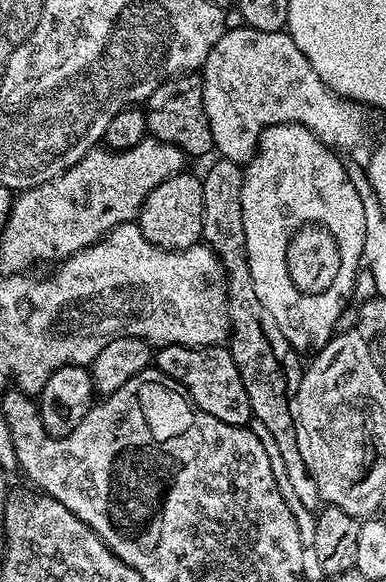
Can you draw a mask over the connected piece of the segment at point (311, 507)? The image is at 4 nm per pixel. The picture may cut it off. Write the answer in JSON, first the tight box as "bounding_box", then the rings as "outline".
{"bounding_box":[201,158,323,513],"outline":[[[217,158],[217,161],[203,172],[201,176],[203,186],[201,240],[208,244],[209,249],[219,258],[225,271],[225,297],[229,303],[231,329],[231,339],[227,347],[233,354],[233,361],[239,370],[239,378],[243,378],[243,390],[247,390],[247,398],[251,402],[253,411],[252,419],[263,423],[271,432],[276,445],[279,446],[280,457],[283,458],[283,464],[286,466],[288,479],[291,481],[296,497],[303,502],[309,512],[316,513],[322,507],[323,501],[319,494],[319,486],[315,486],[315,478],[311,478],[311,470],[307,462],[303,462],[303,454],[299,454],[289,405],[291,380],[289,384],[280,358],[273,353],[273,348],[269,345],[261,303],[259,298],[255,298],[255,282],[251,282],[251,270],[247,262],[247,242],[243,234],[244,177],[242,165],[224,158]]]}

